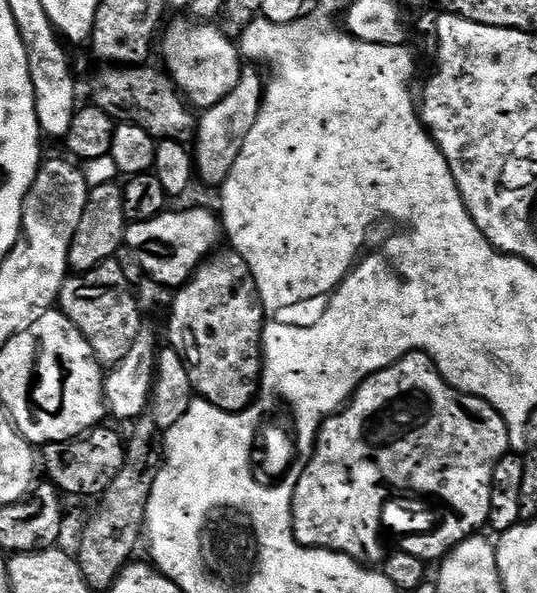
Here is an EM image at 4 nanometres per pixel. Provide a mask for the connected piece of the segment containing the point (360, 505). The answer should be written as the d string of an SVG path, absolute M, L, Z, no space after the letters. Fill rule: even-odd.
M410 353L397 363L377 371L372 377L359 384L359 390L351 398L349 404L340 409L333 417L328 417L319 428L319 436L314 453L303 466L303 474L293 495L293 527L295 537L306 549L332 549L334 553L349 555L354 561L362 561L375 567L384 560L383 553L383 512L387 505L391 509L399 509L403 505L403 525L408 533L403 537L402 552L420 557L425 563L438 562L451 550L460 545L467 537L476 536L482 525L486 526L491 519L491 488L495 482L495 468L502 457L508 456L511 445L512 430L508 429L505 419L485 399L477 399L468 393L454 389L435 368L435 362L427 353Z

